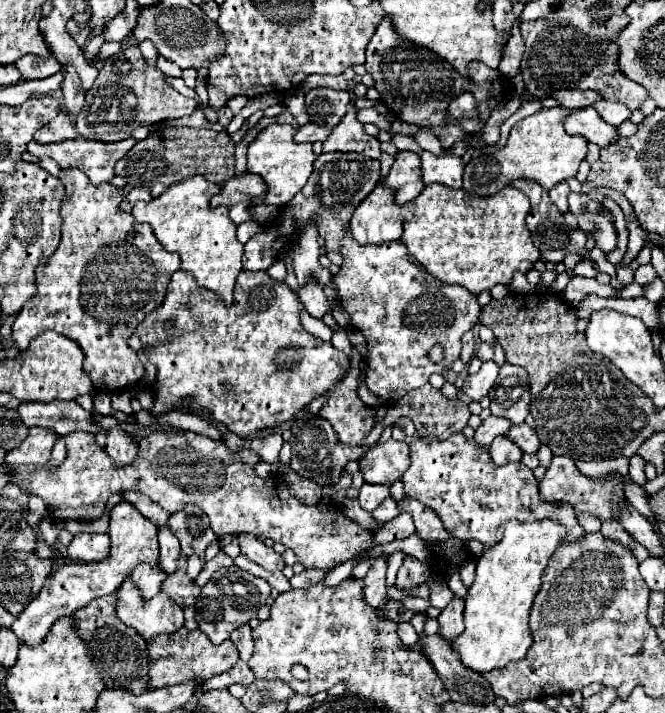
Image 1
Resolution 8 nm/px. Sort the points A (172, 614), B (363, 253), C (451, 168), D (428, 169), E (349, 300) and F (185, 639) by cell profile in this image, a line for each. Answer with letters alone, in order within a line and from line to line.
A
B E
C D
F

